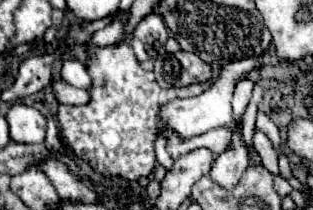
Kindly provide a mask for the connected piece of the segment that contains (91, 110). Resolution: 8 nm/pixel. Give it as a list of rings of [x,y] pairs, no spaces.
[[[122,41],[108,47],[88,45],[88,75],[92,87],[86,105],[58,105],[58,123],[62,145],[78,159],[88,163],[104,177],[122,177],[136,181],[152,173],[156,165],[154,139],[162,131],[158,109],[176,99],[176,89],[162,89],[154,81],[154,73],[144,71],[130,43]]]

